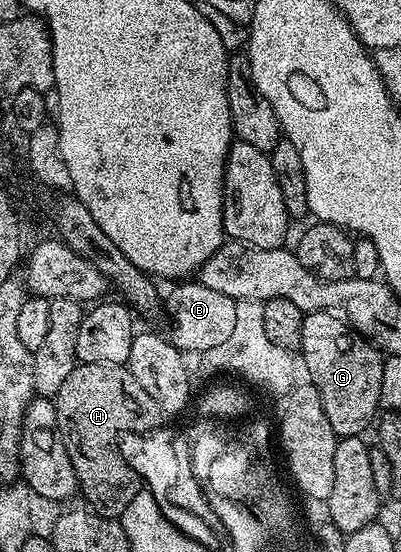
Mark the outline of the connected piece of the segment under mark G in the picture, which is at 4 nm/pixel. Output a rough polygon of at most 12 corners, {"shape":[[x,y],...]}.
{"shape":[[337,313],[302,320],[300,355],[338,439],[379,417],[384,355]]}

